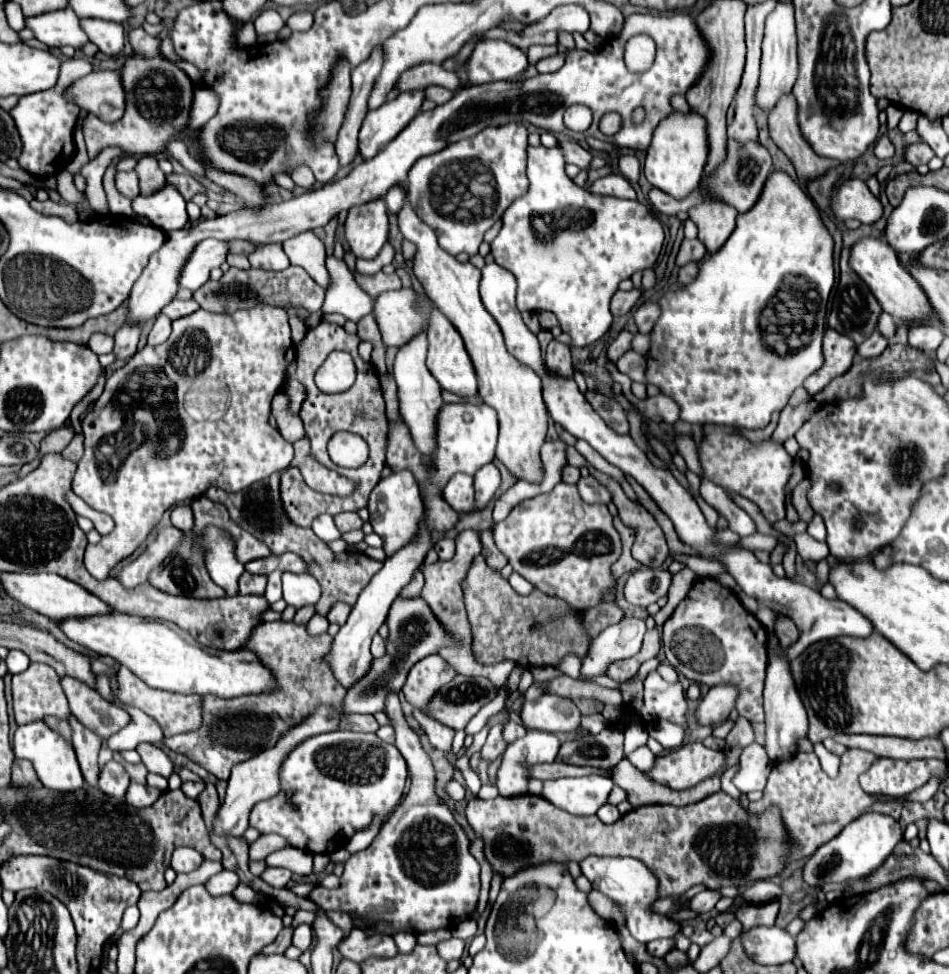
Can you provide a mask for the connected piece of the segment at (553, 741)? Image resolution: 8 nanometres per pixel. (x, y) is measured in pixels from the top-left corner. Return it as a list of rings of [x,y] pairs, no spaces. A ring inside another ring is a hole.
[[[529,731],[523,739],[517,739],[515,743],[511,743],[507,747],[507,751],[503,753],[503,761],[497,769],[497,777],[495,777],[495,785],[499,789],[501,797],[515,797],[515,795],[525,795],[528,792],[528,783],[530,776],[522,776],[527,773],[529,767],[537,765],[537,763],[553,763],[557,757],[557,749],[559,749],[559,739],[552,733],[547,731]]]

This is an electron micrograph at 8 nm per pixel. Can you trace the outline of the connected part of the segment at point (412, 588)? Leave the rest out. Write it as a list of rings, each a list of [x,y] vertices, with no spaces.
[[[419,567],[417,573],[413,573],[413,581],[409,581],[409,585],[405,585],[401,595],[403,597],[419,597],[421,589],[423,589],[423,573],[421,573],[421,567]]]

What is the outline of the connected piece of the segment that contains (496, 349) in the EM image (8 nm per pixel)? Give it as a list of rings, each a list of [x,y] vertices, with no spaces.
[[[409,201],[399,213],[399,231],[403,237],[417,247],[413,261],[413,273],[423,285],[425,295],[439,307],[441,313],[457,327],[461,333],[467,353],[473,361],[477,373],[477,395],[481,401],[497,411],[499,417],[499,441],[495,457],[507,467],[515,479],[525,479],[529,483],[543,481],[543,463],[541,463],[541,445],[547,437],[547,407],[541,397],[541,379],[537,373],[521,365],[503,343],[503,333],[495,319],[487,313],[479,297],[481,271],[471,263],[459,263],[453,255],[439,247],[437,235],[429,225],[425,225],[417,213],[411,209]]]

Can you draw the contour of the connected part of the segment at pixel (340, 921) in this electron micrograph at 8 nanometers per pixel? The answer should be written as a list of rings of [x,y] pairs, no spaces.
[[[329,911],[327,915],[331,917],[333,923],[337,923],[337,925],[345,931],[345,939],[347,939],[349,933],[351,933],[351,929],[353,929],[353,921],[351,921],[351,917],[349,917],[347,913],[337,913],[337,911]]]

